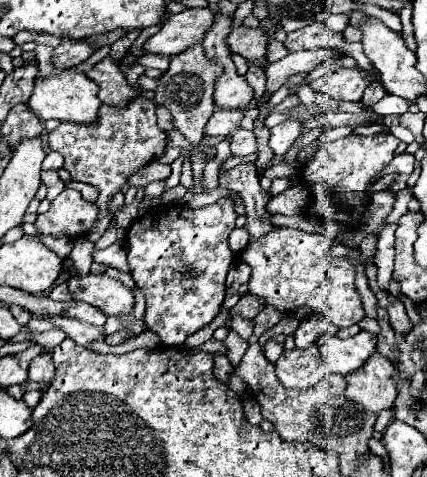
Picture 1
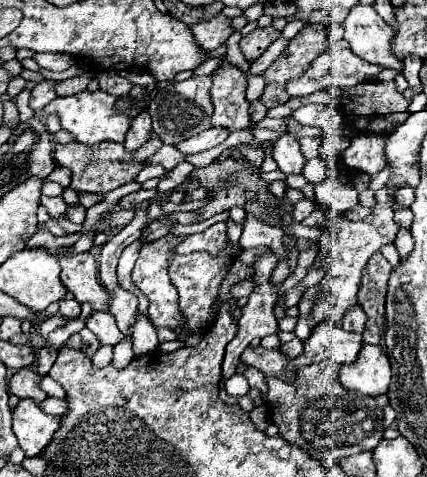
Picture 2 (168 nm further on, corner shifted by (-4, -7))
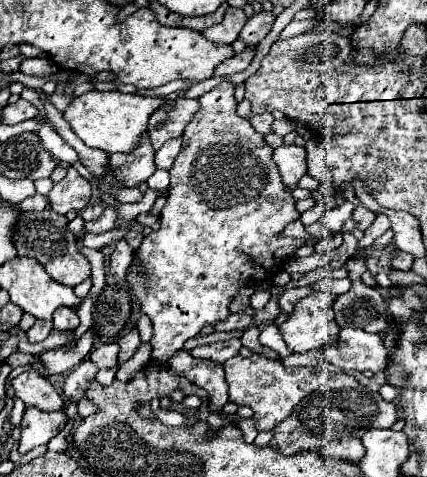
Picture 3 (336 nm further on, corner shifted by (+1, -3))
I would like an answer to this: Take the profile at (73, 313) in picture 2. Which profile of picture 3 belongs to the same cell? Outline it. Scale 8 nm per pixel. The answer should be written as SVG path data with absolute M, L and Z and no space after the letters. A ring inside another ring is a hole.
M58 308L58 312L54 314L54 330L58 332L74 332L78 324L80 324L80 318L70 308Z

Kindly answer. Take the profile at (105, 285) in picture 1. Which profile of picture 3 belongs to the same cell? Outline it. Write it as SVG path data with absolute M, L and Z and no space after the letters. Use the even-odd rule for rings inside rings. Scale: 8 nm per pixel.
M48 208L42 212L20 210L12 232L12 242L16 246L18 256L30 256L38 260L56 282L64 286L76 286L90 276L90 262L86 260L86 256L78 252L74 234L66 228L66 224L68 224L66 216L60 216Z

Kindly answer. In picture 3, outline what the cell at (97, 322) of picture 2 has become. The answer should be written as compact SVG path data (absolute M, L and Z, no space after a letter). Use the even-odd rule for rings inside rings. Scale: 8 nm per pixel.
M100 344L92 350L90 360L98 368L114 368L118 364L118 344Z

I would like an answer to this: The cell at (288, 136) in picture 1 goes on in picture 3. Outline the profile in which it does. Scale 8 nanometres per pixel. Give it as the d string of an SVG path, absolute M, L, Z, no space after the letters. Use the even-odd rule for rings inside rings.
M282 144L274 150L274 162L278 164L282 182L286 186L298 184L298 180L306 174L306 150L302 146Z

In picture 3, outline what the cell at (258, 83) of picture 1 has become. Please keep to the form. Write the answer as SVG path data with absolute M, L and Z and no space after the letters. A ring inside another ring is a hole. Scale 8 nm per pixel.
M254 114L250 122L252 122L252 126L254 126L256 132L260 132L260 134L272 134L272 122L274 122L272 114Z

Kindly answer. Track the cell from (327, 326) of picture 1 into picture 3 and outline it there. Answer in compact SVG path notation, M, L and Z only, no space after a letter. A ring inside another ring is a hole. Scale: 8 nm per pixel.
M310 286L288 288L288 290L284 290L284 292L278 296L278 304L280 304L280 308L282 308L286 314L292 314L292 310L294 310L294 304L296 304L300 298L308 296L310 292L312 292L312 288L310 288Z

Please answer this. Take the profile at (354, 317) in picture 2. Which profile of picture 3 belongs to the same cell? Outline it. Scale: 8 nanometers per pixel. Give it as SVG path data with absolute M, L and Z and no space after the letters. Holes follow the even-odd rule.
M378 214L376 220L364 230L364 236L358 240L358 248L356 252L348 258L348 262L344 264L344 268L348 270L348 278L352 280L352 288L338 296L336 302L334 302L334 314L336 314L336 322L340 328L346 328L346 326L352 326L352 328L362 328L366 332L374 332L374 334L380 334L380 332L386 332L388 326L390 326L390 312L386 308L386 300L384 296L376 290L376 288L370 288L362 282L362 274L366 272L366 248L370 248L374 244L374 240L378 236L382 236L386 230L390 228L390 220L386 214Z

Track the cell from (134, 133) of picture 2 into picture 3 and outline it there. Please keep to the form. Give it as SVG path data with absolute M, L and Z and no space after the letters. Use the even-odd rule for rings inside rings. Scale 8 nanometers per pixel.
M142 136L140 148L136 148L130 154L114 154L110 156L110 166L114 170L114 178L126 186L126 188L136 188L142 182L146 182L154 170L154 148L150 144L148 136Z

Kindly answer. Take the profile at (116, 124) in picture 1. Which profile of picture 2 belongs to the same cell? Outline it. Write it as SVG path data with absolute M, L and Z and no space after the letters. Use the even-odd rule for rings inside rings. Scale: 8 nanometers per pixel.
M151 136L147 140L147 144L143 144L141 148L137 148L135 152L127 152L127 148L123 144L115 144L115 142L103 142L97 146L87 146L87 144L79 144L79 142L69 142L69 144L55 144L55 162L57 166L65 166L73 172L71 178L71 188L79 190L79 192L109 192L115 190L127 182L133 182L135 176L145 168L145 162L163 146L163 140L159 140L159 136Z

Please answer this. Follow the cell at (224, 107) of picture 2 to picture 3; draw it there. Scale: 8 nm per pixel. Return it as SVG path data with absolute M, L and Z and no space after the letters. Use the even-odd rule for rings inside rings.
M224 82L198 98L200 110L184 128L182 152L170 168L170 186L166 206L160 212L160 230L144 236L136 250L136 262L128 268L128 284L134 298L142 304L154 326L152 362L166 364L184 342L208 324L216 324L228 316L228 304L242 286L254 286L268 280L294 258L294 252L304 246L304 240L288 238L282 230L300 218L292 192L282 184L278 166L274 164L270 148L262 134L252 124L236 114L234 86Z

